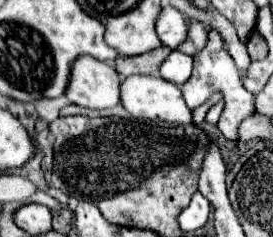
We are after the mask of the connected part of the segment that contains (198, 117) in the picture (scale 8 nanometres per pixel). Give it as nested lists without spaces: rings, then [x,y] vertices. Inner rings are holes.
[[[219,93],[213,95],[213,99],[210,99],[204,103],[201,107],[198,107],[192,111],[193,123],[200,124],[204,121],[207,111],[219,101]]]

